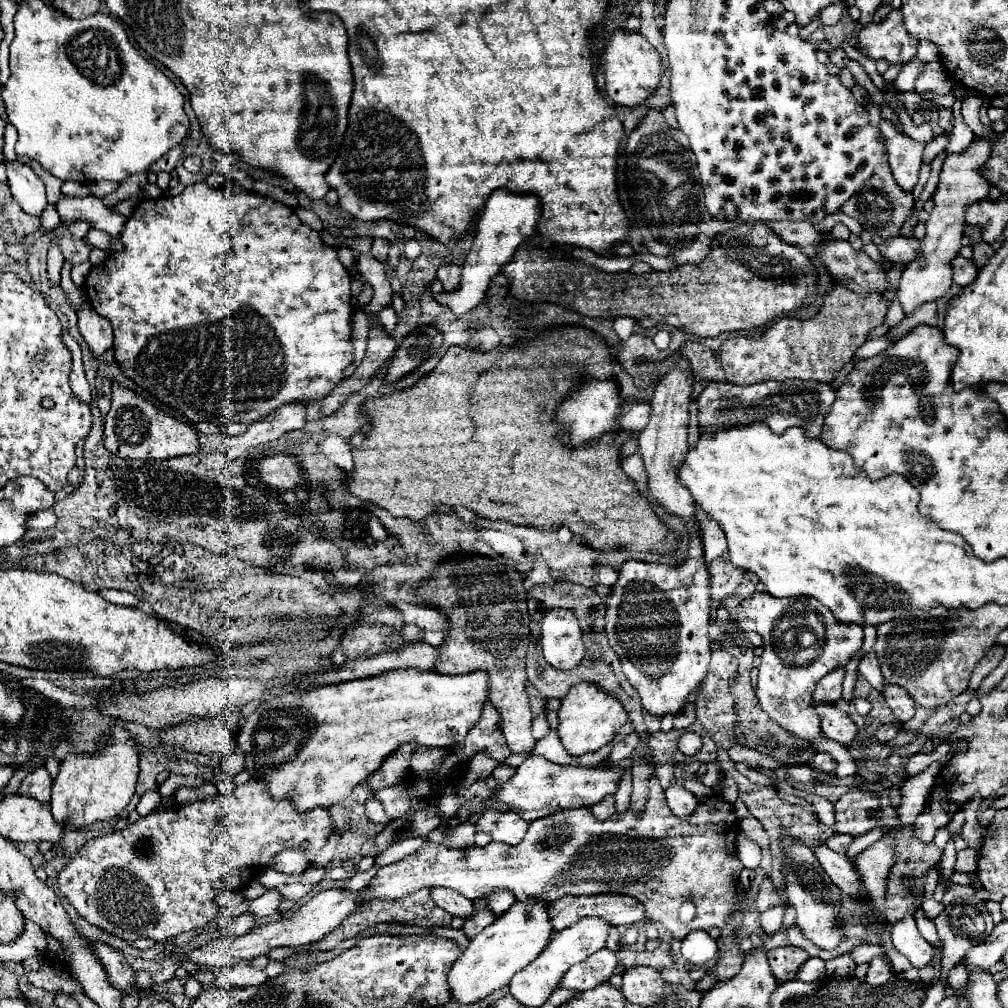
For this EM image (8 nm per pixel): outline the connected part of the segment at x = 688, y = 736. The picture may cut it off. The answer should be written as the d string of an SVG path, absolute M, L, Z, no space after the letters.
M686 732L682 738L680 738L680 742L678 742L678 746L680 746L680 752L684 752L684 754L688 754L688 756L692 756L692 754L696 754L698 752L698 748L700 748L700 736L698 734L692 734L692 732Z

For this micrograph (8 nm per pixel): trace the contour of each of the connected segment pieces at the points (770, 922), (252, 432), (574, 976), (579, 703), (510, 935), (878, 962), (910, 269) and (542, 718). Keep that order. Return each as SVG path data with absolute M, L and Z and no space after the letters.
M780 904L780 906L774 906L774 908L770 908L770 910L766 910L766 912L762 912L762 930L764 932L768 932L768 934L772 934L772 932L778 932L780 928L782 928L782 918L784 918L784 904Z
M282 404L268 418L252 424L242 436L228 438L228 458L240 458L248 448L280 438L284 432L300 430L306 424L306 404Z
M602 948L600 952L588 956L588 960L574 964L564 974L564 980L560 980L560 988L568 988L568 990L576 990L576 992L590 990L596 984L606 982L616 964L618 964L618 960L616 960L614 952L608 948Z
M576 684L568 690L568 696L560 700L558 710L558 736L564 744L564 748L574 754L586 754L602 748L604 744L612 742L614 734L628 722L628 712L624 712L624 706L616 696L608 696L608 692L600 692L596 684Z
M524 900L514 902L502 916L498 916L490 926L486 926L478 936L474 936L462 956L454 962L448 982L452 994L462 1004L472 1004L494 990L510 984L512 976L526 968L550 942L554 934L552 922L548 920L548 902L546 900Z
M884 956L872 958L870 968L868 968L868 974L866 974L866 982L868 982L870 986L882 986L882 984L886 984L892 976L894 976L894 970L892 970L892 964L890 964L888 958L884 958Z
M976 136L972 140L972 144L958 154L948 154L942 170L940 170L940 178L938 178L938 186L932 194L932 202L934 208L928 216L926 224L926 236L922 240L922 254L918 260L910 262L904 270L902 270L902 278L900 278L900 288L896 292L896 300L900 302L904 314L912 314L920 304L924 302L932 302L936 298L946 296L946 292L952 286L952 266L950 260L958 254L960 240L962 240L962 228L964 228L964 208L972 202L978 202L982 198L988 196L990 192L990 184L984 178L984 164L988 162L988 156L992 152L992 140L986 136Z
M542 712L538 718L534 718L534 722L532 722L532 732L534 732L536 740L542 738L542 736L546 736L546 734L550 732L550 726L548 726L548 722L546 722L546 714L544 714L544 712Z

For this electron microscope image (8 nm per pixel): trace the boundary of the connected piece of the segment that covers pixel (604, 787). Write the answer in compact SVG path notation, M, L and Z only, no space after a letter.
M528 756L518 768L516 774L502 786L498 788L490 798L484 800L484 806L488 806L488 802L498 802L498 804L506 804L510 806L512 812L516 812L518 816L522 816L526 822L534 822L542 816L550 816L556 810L562 808L576 808L576 806L592 806L596 802L600 802L606 794L614 794L618 790L618 782L622 778L622 770L604 770L600 766L558 766L548 762L544 756Z

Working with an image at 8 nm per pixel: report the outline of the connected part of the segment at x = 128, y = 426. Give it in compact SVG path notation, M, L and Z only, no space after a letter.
M112 382L112 404L104 420L104 446L122 458L166 460L184 454L198 454L198 432L182 420L176 420L138 396L134 390Z

